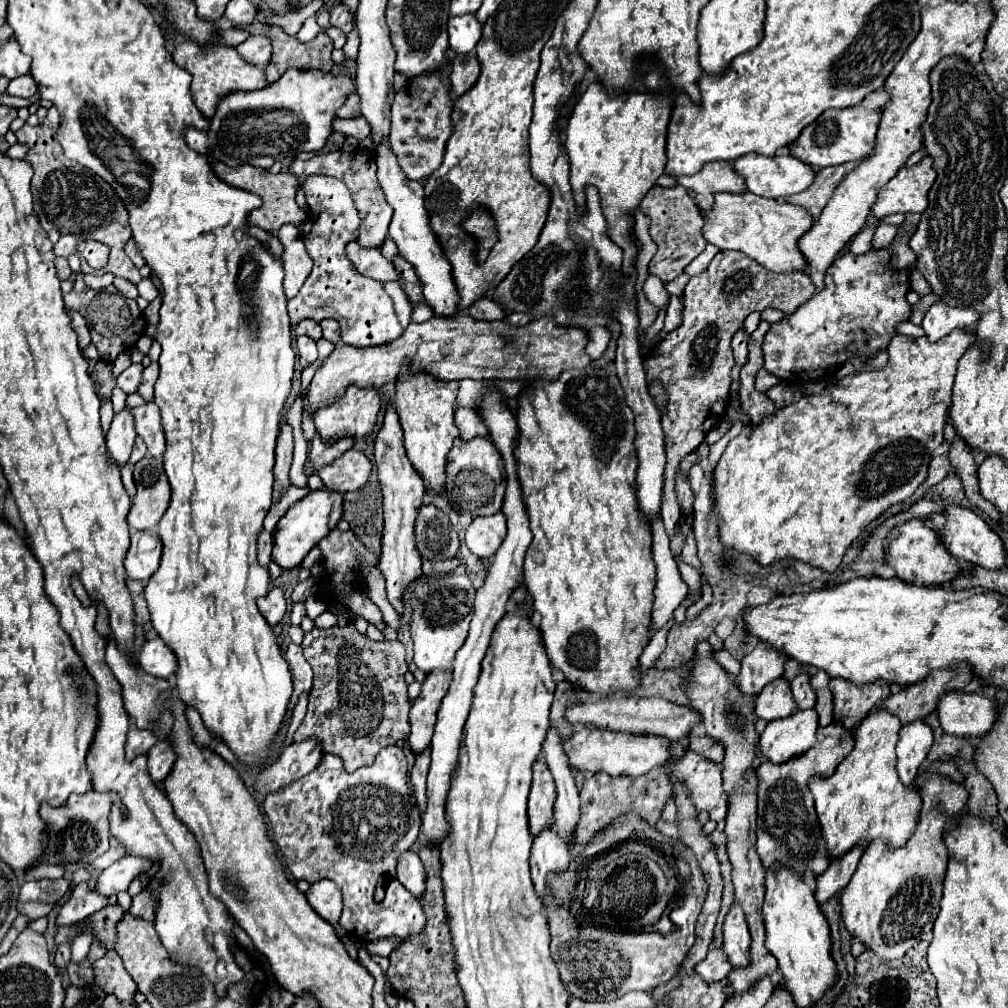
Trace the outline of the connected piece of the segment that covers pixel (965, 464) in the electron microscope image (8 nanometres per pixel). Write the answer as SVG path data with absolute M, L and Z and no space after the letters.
M958 435L954 437L952 443L948 443L948 457L950 457L952 467L956 467L958 477L962 477L966 495L970 497L970 503L976 505L978 509L982 509L984 513L988 513L994 521L998 521L1000 519L1000 513L992 513L992 511L998 511L998 509L994 509L994 505L988 505L988 501L980 493L972 449Z

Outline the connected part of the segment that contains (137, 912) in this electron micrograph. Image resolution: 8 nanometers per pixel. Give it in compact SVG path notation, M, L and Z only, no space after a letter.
M144 889L142 893L138 893L132 899L132 907L130 907L130 915L134 915L136 919L144 919L144 921L154 921L154 903L150 899L150 893Z

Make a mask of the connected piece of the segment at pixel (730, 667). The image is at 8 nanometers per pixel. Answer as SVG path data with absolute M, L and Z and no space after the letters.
M725 649L714 651L714 657L716 657L716 661L718 661L728 673L734 676L738 675L740 671L740 662L736 660L729 651Z

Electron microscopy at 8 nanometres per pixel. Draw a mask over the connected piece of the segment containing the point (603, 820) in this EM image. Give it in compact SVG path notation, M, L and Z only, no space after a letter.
M656 767L650 773L640 775L640 777L628 777L628 775L610 777L608 773L602 773L602 771L588 775L580 789L582 805L580 805L580 819L578 819L576 831L574 831L576 841L586 845L594 837L594 833L598 833L608 823L612 823L614 819L618 819L630 811L638 813L648 823L656 823L660 817L662 805L666 803L666 797L670 797L670 781L666 781L662 767Z

